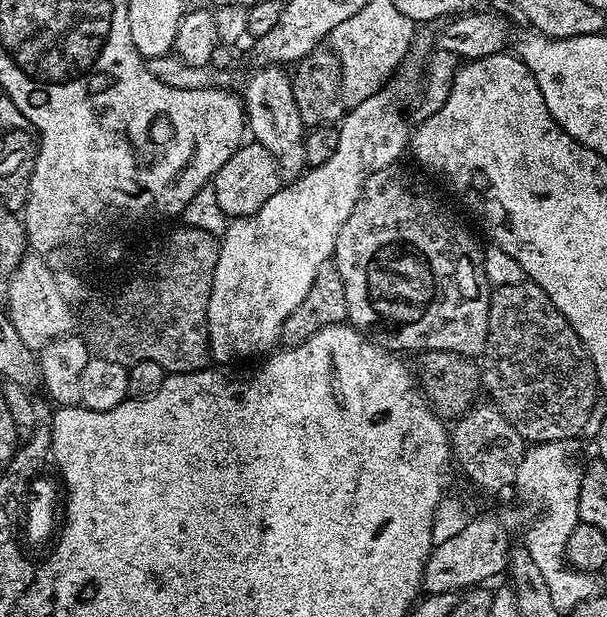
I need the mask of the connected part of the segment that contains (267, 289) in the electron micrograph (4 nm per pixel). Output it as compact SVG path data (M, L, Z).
M391 84L386 90L367 96L361 104L351 105L350 111L339 121L338 146L334 154L322 167L308 168L303 173L297 192L276 192L266 206L249 216L233 219L225 227L212 283L212 306L208 309L210 352L215 359L216 356L220 360L227 356L256 356L259 352L267 353L277 347L276 339L284 323L296 311L299 313L303 309L306 294L310 294L310 286L314 286L318 266L333 259L338 234L346 218L350 218L350 210L354 210L370 174L397 163L401 159L399 156L406 152L410 144L410 127L403 110L396 105L396 96L406 95L408 88L404 84Z

